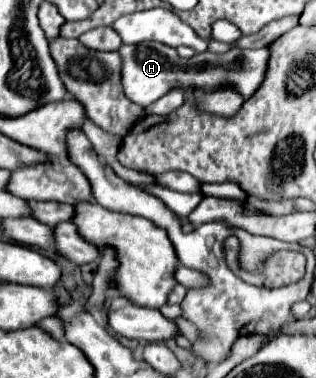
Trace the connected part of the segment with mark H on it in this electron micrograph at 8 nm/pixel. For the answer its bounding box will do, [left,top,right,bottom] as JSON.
[122,41,268,107]

